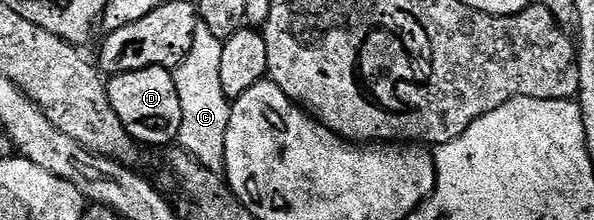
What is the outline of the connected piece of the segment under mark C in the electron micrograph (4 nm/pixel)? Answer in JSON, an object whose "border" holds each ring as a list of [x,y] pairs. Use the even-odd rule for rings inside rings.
{"border":[[[199,22],[193,35],[192,49],[186,60],[173,70],[176,91],[180,96],[181,129],[178,134],[179,146],[199,160],[205,168],[223,174],[226,168],[224,144],[227,140],[231,102],[220,82],[220,57],[223,40],[214,37],[206,25]]]}

